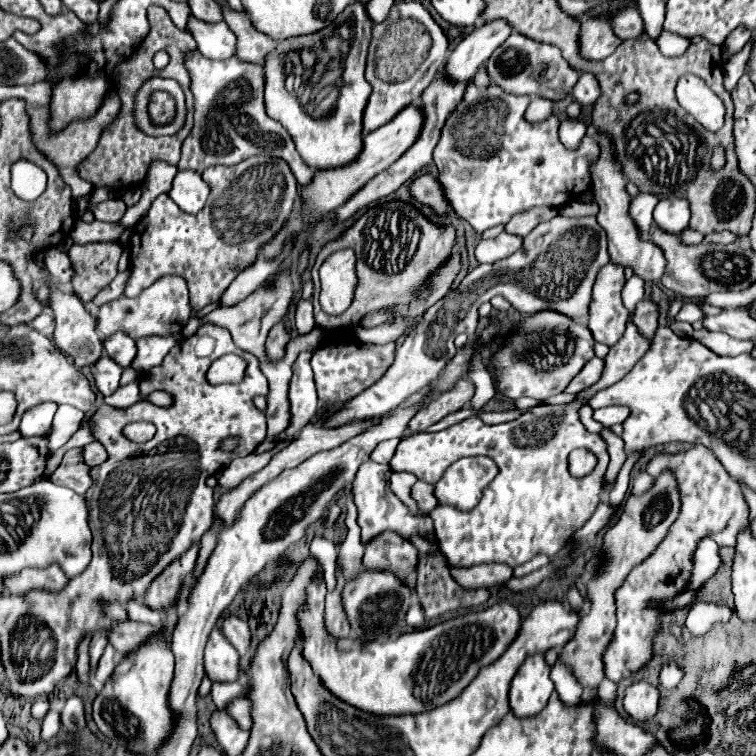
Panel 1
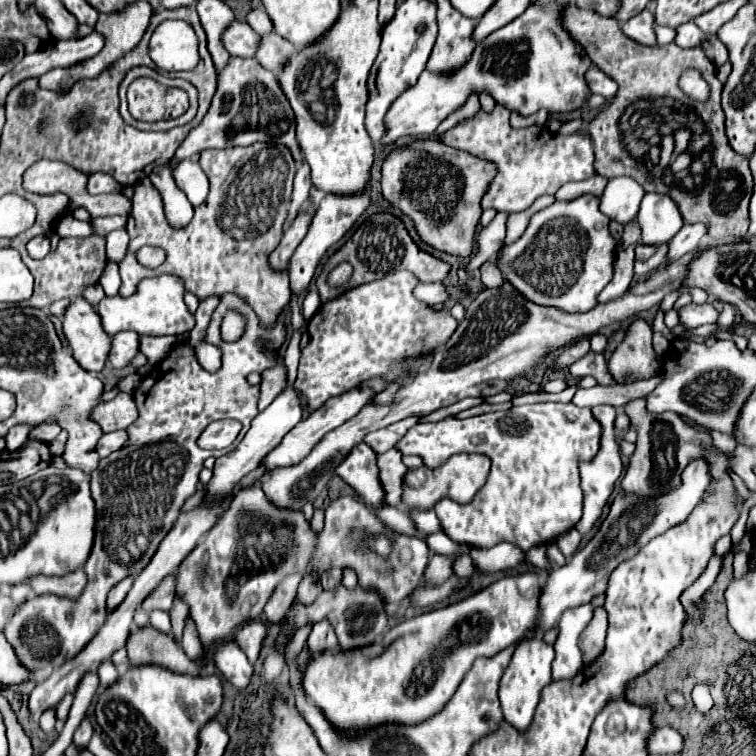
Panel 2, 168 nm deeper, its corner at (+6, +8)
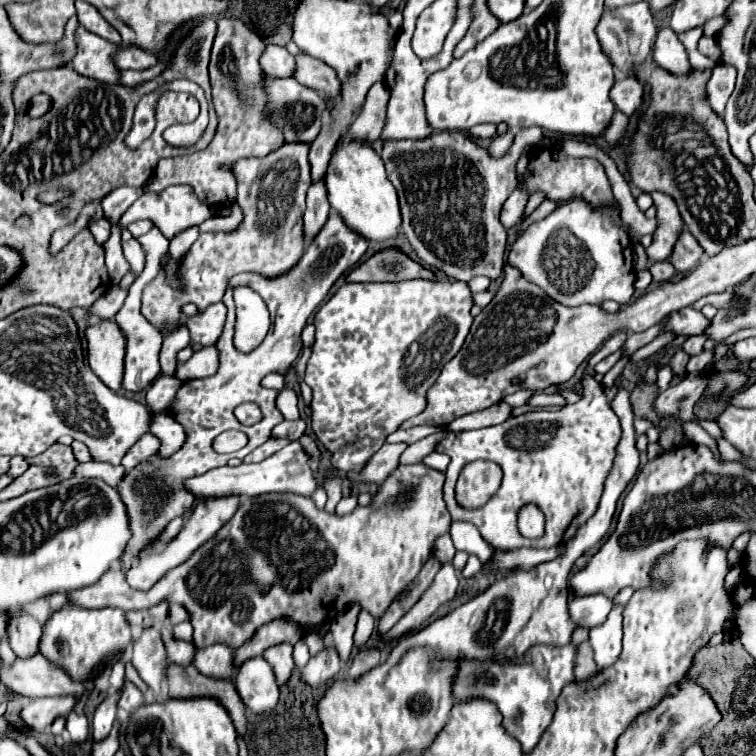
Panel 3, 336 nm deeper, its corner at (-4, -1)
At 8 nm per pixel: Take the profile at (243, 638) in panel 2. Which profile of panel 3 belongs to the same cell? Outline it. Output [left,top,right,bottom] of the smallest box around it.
[262,643,296,685]

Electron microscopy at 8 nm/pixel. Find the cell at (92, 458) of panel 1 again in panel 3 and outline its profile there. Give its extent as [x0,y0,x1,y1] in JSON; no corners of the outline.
[122,433,160,469]

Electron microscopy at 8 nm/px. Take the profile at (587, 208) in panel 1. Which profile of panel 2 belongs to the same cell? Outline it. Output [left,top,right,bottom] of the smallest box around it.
[600,178,644,224]

